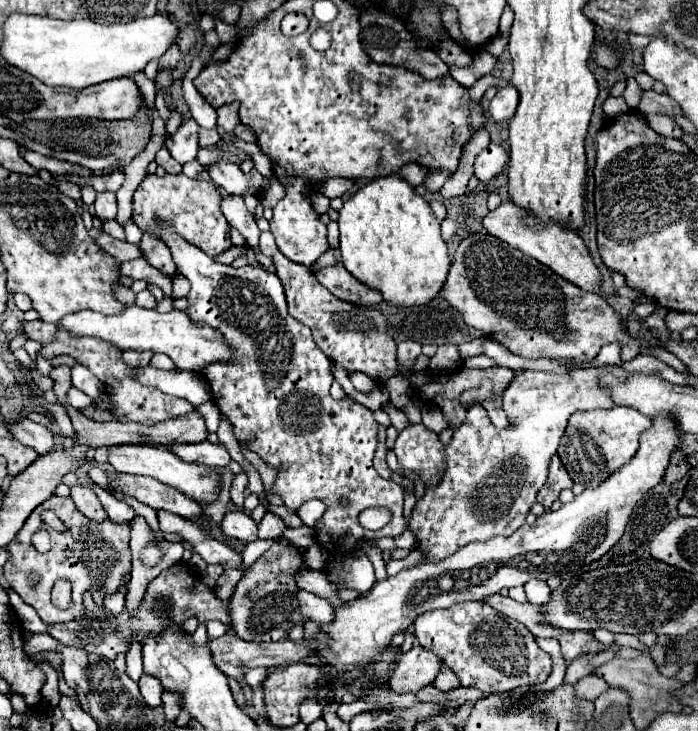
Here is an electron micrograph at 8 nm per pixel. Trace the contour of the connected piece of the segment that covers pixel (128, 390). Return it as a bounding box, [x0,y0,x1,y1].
[44,330,194,424]

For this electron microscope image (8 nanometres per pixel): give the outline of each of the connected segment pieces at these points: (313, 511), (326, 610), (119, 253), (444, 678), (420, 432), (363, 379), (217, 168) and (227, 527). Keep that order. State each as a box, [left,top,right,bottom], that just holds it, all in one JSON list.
[[300,498,328,528],[298,592,334,624],[96,234,142,262],[434,666,460,692],[394,424,446,488],[349,372,375,393],[208,162,258,196],[222,510,258,542]]

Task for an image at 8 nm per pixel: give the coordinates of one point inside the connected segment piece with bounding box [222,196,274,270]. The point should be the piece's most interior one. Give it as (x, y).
(233, 208)

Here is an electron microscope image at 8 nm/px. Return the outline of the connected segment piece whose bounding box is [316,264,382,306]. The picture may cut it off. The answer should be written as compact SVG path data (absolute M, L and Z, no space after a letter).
M342 264L326 266L316 270L316 278L322 286L326 286L336 298L348 300L360 306L374 306L382 302L382 292L366 286L358 278L354 278Z

